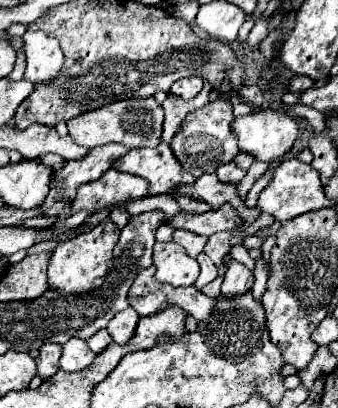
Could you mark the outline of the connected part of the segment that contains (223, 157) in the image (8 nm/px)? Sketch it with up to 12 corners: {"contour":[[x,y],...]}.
{"contour":[[231,101],[187,113],[171,149],[193,177],[239,153]]}

